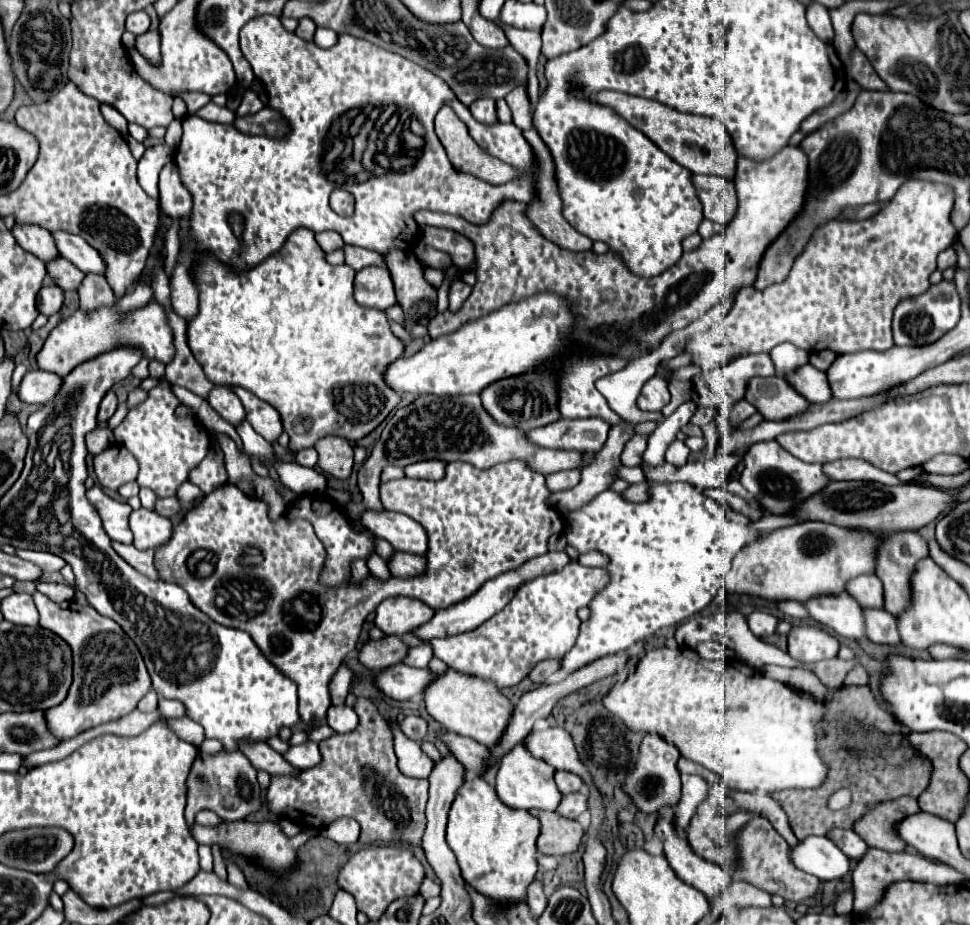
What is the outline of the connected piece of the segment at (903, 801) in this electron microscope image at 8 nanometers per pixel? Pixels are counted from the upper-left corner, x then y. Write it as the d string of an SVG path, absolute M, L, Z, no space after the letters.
M901 797L895 801L887 801L887 805L877 805L859 825L855 825L855 833L865 839L869 847L885 849L885 851L905 851L907 843L899 837L897 825L909 817L919 813L917 799L911 797Z

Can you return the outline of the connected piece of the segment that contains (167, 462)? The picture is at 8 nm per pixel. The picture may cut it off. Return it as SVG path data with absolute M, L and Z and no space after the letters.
M163 381L159 387L149 391L147 401L143 405L131 409L121 425L113 431L115 439L131 451L139 461L139 477L137 483L141 487L149 487L157 497L175 495L175 491L189 479L189 469L199 465L209 449L209 433L191 421L191 417L175 417L175 407L179 399L171 393L169 383Z

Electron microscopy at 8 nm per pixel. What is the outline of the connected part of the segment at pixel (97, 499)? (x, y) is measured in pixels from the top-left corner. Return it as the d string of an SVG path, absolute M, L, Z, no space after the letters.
M97 485L87 491L87 499L91 501L91 505L101 515L103 527L113 541L119 541L119 543L131 543L133 541L133 535L129 529L129 515L133 509L129 503L111 499Z

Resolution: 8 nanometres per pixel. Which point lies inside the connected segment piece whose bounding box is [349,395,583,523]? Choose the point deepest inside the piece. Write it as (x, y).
(446, 428)

